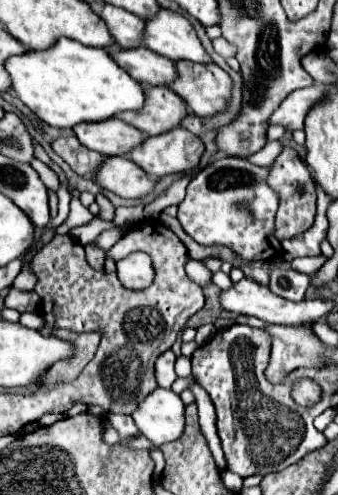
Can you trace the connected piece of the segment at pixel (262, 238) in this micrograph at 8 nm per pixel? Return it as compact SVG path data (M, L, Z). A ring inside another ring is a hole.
M219 157L201 169L187 187L187 197L179 205L179 221L189 237L199 245L223 245L247 261L259 259L265 249L277 247L273 243L273 221L279 197L265 183L267 169L255 167L247 159ZM241 201L249 201L249 209L237 209Z

